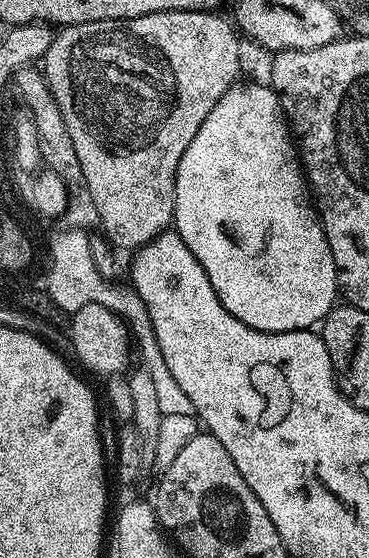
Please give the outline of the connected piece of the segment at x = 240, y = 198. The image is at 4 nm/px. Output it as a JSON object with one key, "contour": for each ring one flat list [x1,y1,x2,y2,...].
{"contour":[[249,80,239,81,231,86,224,96,208,112,204,124,200,124,200,132,192,136,192,144,188,144,188,152,180,156,180,164,176,172,176,200,174,201,173,229,188,244,188,252,200,260,200,268,208,272,208,280,224,308,236,316,244,324,269,334,283,334,289,330,309,330,317,327,326,315,334,309,339,297,338,269,332,260,332,248,328,248,326,233,322,227,322,220,318,217,317,209,311,202,312,194,308,189,306,175,301,161,296,153,295,143,292,141,292,131,287,123,286,115,282,113,282,103,270,86,261,86]]}

